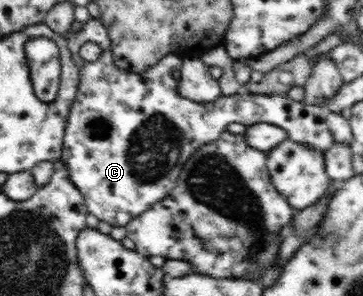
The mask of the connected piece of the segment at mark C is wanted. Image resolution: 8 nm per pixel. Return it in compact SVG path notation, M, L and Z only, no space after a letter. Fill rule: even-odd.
M89 18L78 32L68 35L67 41L73 61L79 68L79 89L69 109L60 161L68 171L70 182L83 195L88 213L112 227L126 227L141 213L169 197L170 191L177 185L184 163L199 147L219 139L229 123L246 126L275 124L287 132L289 140L321 152L327 151L335 142L326 122L330 111L305 101L294 101L289 96L251 93L221 95L213 103L197 103L187 99L179 94L177 79L173 77L173 71L181 67L182 58L179 56L166 55L157 65L141 72L121 70L115 65L108 31L99 18ZM87 41L101 47L101 55L95 62L87 62L79 56L79 48Z

